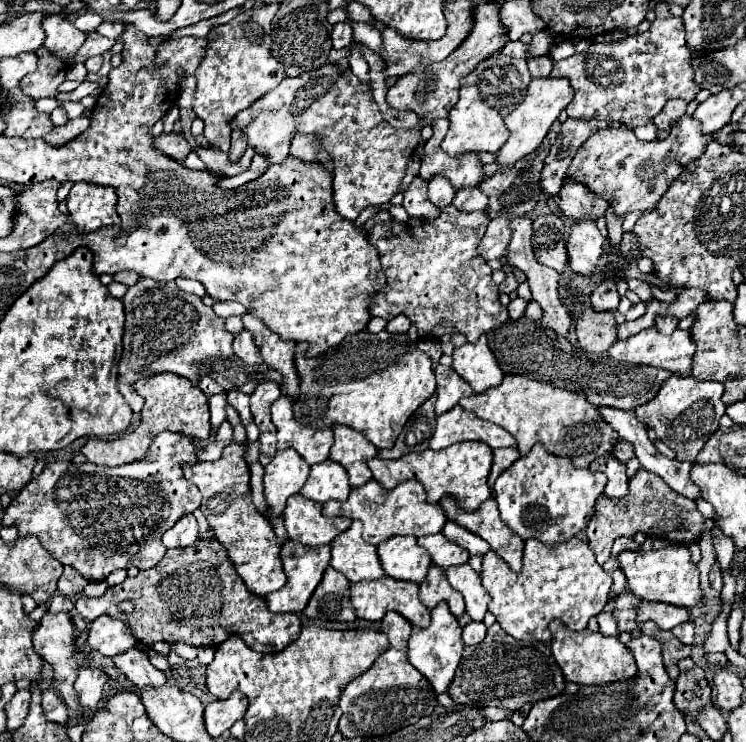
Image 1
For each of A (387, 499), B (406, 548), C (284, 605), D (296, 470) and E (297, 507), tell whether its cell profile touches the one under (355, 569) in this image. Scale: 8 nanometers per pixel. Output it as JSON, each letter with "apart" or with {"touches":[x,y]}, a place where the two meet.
{"A":{"touches":[362,533]},"B":{"touches":[380,561]},"C":{"touches":[330,554]},"D":"apart","E":{"touches":[341,533]}}

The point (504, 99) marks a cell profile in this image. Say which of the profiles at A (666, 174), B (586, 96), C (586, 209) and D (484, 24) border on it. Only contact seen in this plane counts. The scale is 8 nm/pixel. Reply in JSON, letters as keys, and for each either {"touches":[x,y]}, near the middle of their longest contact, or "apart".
{"A":"apart","B":"apart","C":"apart","D":{"touches":[467,75]}}

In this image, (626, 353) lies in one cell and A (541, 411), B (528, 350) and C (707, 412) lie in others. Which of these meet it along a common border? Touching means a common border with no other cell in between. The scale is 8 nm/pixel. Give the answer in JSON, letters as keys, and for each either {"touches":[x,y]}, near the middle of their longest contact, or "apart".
{"A":"apart","B":{"touches":[638,363]},"C":{"touches":[681,374]}}

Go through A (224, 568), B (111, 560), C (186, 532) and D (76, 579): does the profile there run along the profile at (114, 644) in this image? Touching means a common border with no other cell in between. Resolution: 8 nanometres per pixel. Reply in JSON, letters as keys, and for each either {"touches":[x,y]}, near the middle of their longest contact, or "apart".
{"A":{"touches":[122,619]},"B":"apart","C":"apart","D":"apart"}

